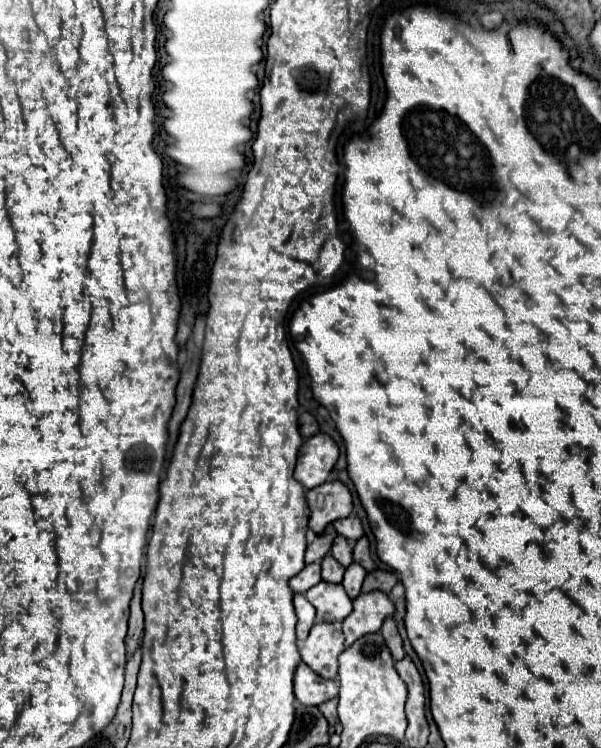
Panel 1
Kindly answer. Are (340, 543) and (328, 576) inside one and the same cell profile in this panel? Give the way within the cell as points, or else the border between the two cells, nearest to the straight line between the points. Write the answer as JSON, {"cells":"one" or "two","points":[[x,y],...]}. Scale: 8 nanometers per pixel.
{"cells":"two","points":[[330,553],[333,555],[333,558],[336,558],[337,562],[339,562],[339,564],[341,564],[341,566],[344,566],[346,569]]}

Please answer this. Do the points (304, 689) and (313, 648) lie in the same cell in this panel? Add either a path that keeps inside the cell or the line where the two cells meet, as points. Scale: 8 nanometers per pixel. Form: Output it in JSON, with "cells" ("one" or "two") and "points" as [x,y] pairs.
{"cells":"two","points":[[302,661],[321,678],[337,680]]}

